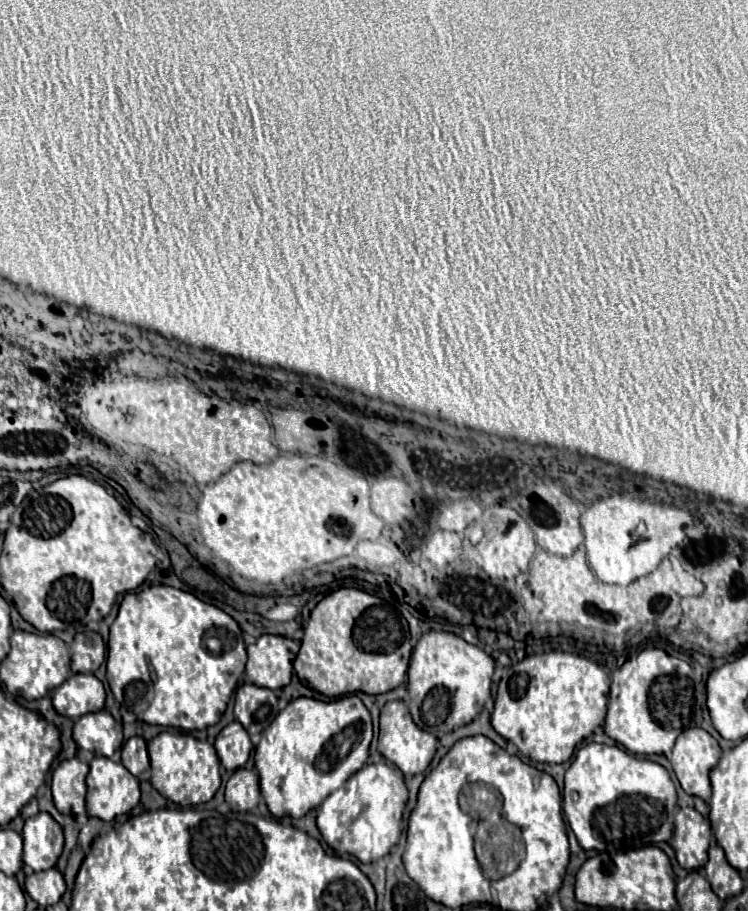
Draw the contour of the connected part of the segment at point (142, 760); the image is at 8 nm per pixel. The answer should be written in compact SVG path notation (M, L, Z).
M140 736L130 738L122 746L121 761L126 764L126 768L130 768L130 773L134 776L140 776L144 770L148 770L150 760L146 740Z

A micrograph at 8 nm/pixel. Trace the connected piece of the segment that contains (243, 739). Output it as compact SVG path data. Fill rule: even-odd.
M238 722L228 724L218 734L214 746L216 746L216 752L218 752L220 764L230 772L242 768L246 764L246 760L250 758L250 752L252 752L250 736L242 728L242 724L238 724Z

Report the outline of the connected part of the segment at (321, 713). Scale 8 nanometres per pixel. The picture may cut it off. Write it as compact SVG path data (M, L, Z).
M356 694L342 696L336 700L296 698L272 720L262 732L262 738L254 752L256 770L260 776L260 792L266 800L268 810L274 816L302 818L312 808L318 808L328 794L340 788L354 772L358 772L368 760L368 748L372 742L372 718L368 708Z

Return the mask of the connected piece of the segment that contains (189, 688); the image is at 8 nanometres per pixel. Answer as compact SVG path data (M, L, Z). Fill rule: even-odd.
M158 584L158 586L142 586L142 588L140 588L140 590L138 590L138 592L130 592L130 594L126 594L126 596L124 596L124 600L122 600L122 604L120 604L120 610L118 610L118 616L116 616L116 620L114 620L114 622L112 622L112 626L110 626L110 630L109 630L109 631L110 631L110 632L109 632L109 638L108 638L108 642L107 642L107 657L106 657L106 679L107 679L107 681L108 681L108 684L110 684L110 690L112 690L112 694L114 694L114 698L116 698L116 702L118 702L118 704L122 704L122 706L128 706L128 710L132 710L132 712L134 712L134 714L136 714L136 716L138 716L138 718L142 718L142 722L148 722L148 724L160 724L160 726L172 726L172 728L182 728L182 730L204 730L204 728L208 728L208 726L212 726L212 724L216 724L216 722L218 722L218 720L220 720L220 716L222 716L222 714L224 714L224 710L226 710L226 708L227 708L227 705L228 705L228 700L230 700L230 696L232 696L232 692L234 692L234 690L236 690L236 686L238 686L238 680L240 680L240 676L242 676L242 674L244 674L244 664L246 664L246 662L247 662L247 651L246 651L246 645L245 645L245 643L244 643L244 642L242 642L242 630L240 630L240 628L238 628L238 624L236 624L236 622L234 622L234 620L232 620L232 618L230 618L230 616L228 616L228 614L226 614L226 612L222 612L222 610L220 610L220 608L216 608L216 606L212 606L212 604L206 604L206 602L202 602L202 600L198 600L198 598L196 598L196 596L194 596L194 594L190 594L190 592L182 592L182 590L178 590L178 588L172 588L172 586L164 586L164 584ZM218 628L226 628L226 634L220 634L220 636L222 636L222 638L220 638L220 640L218 640L218 638L216 638L216 634L208 634L208 636L206 636L206 640L204 640L204 634L206 634L206 632L210 632L210 630L218 630ZM214 640L218 640L218 642L220 642L220 650L212 650L212 652L210 652L210 650L208 650L208 648L210 648L210 642L214 642Z

